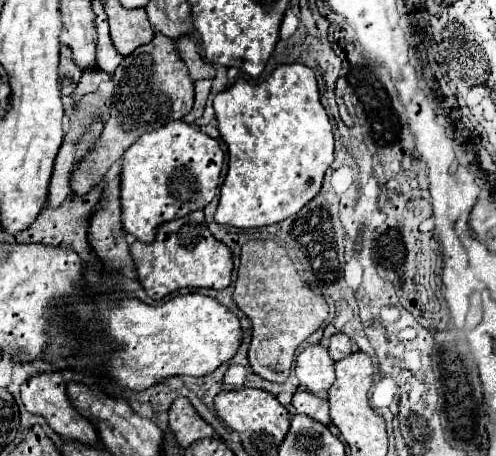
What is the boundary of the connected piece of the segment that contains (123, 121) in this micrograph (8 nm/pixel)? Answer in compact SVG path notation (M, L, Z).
M156 34L152 42L124 56L120 66L112 74L112 82L116 90L110 106L110 116L104 124L104 132L98 144L86 154L72 176L72 190L76 190L76 194L84 194L84 190L96 186L96 182L100 182L112 162L120 160L126 148L142 134L160 128L166 122L182 120L194 104L194 82L188 76L186 64L176 54L172 38L164 34Z

